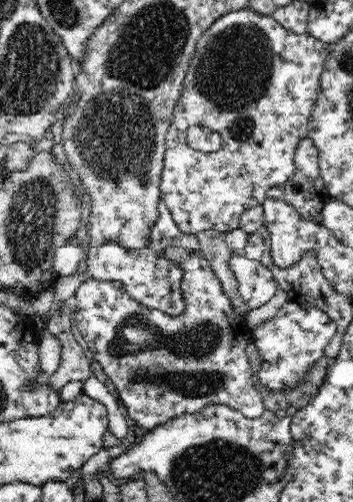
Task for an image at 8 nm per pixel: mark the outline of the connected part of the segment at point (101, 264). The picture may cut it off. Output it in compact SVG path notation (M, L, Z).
M161 200L158 203L159 217L150 229L149 247L130 250L118 243L104 243L95 249L90 247L87 252L86 270L90 278L100 281L118 283L136 302L150 310L158 310L170 316L181 315L186 312L186 300L181 289L183 270L180 264L175 264L164 256L170 247L184 247L190 251L199 250L199 242L195 235L184 234L172 220L167 204Z

